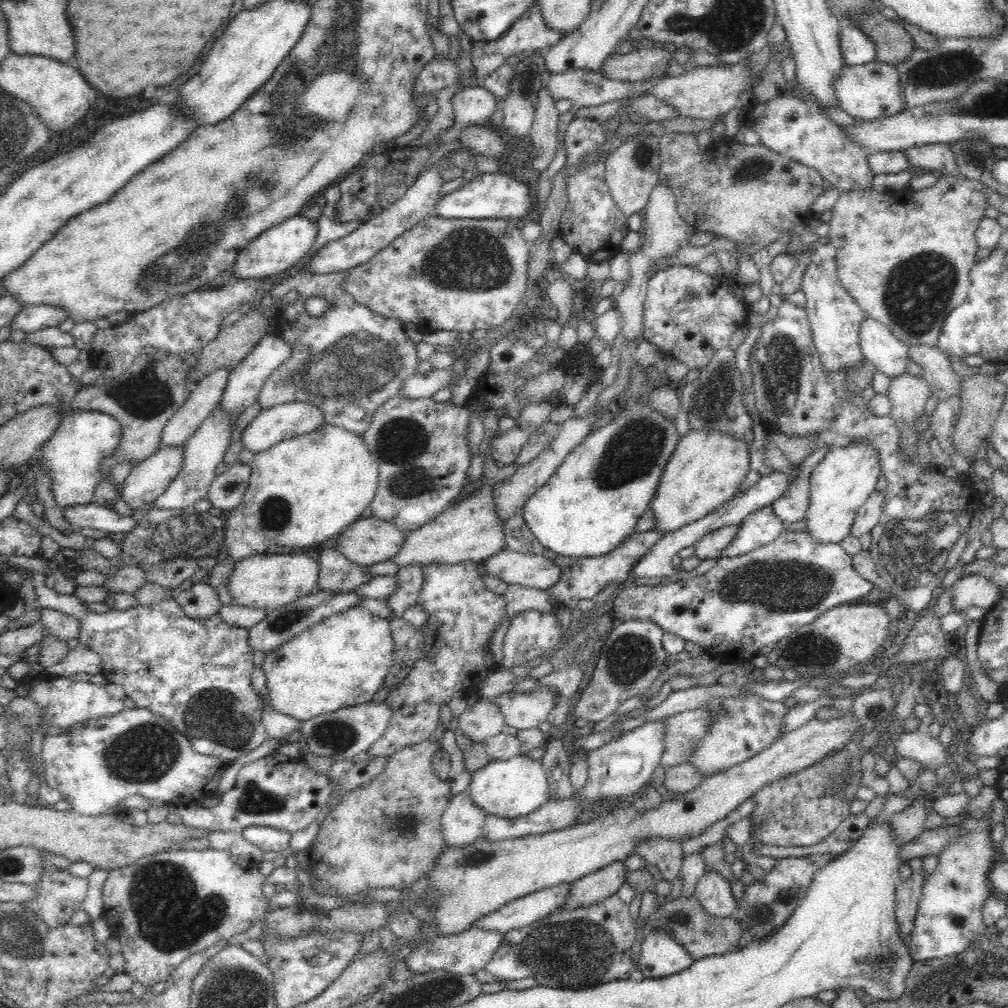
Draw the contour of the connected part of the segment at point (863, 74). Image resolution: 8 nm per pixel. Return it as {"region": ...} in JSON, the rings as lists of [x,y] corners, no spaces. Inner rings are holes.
{"region":[[[876,59],[866,64],[856,64],[856,66],[845,63],[836,79],[833,81],[833,88],[837,102],[842,110],[854,119],[876,120],[904,110],[898,71],[894,64],[883,63]]]}

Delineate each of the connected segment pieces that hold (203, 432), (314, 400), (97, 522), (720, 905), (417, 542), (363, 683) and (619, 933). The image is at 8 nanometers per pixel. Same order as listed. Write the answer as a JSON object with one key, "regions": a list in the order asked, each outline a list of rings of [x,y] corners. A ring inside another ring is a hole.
{"regions":[[[[216,409],[211,415],[208,415],[208,418],[202,421],[193,436],[190,436],[183,445],[184,463],[179,474],[175,480],[172,480],[167,490],[164,490],[164,493],[152,502],[152,508],[186,510],[194,507],[198,500],[206,499],[210,485],[215,478],[216,467],[223,462],[224,454],[231,444],[232,430],[232,419],[228,415],[224,415],[220,409]]],[[[346,271],[330,274],[300,273],[272,287],[270,293],[274,300],[281,299],[290,291],[298,293],[298,298],[294,302],[284,304],[284,308],[280,310],[276,321],[272,324],[272,331],[290,343],[292,354],[264,380],[256,402],[260,410],[284,403],[309,402],[320,408],[322,419],[326,424],[335,424],[348,432],[361,435],[370,428],[372,415],[376,409],[383,402],[400,394],[403,382],[417,373],[416,365],[419,361],[416,344],[408,339],[400,321],[383,317],[372,309],[356,303],[342,287],[344,276]],[[310,296],[322,296],[332,304],[332,307],[321,316],[309,316],[304,311],[304,301]]],[[[76,504],[63,509],[63,518],[78,528],[93,528],[104,533],[128,532],[138,522],[132,516],[119,516],[114,510],[91,504]]],[[[711,869],[700,877],[693,896],[704,911],[715,918],[733,917],[737,911],[738,904],[732,897],[729,882]]],[[[491,453],[485,454],[484,458],[480,492],[471,494],[466,502],[462,502],[458,506],[447,507],[444,512],[440,512],[438,516],[424,526],[408,532],[400,550],[386,561],[392,561],[399,568],[408,568],[408,566],[426,567],[428,564],[448,564],[452,566],[452,564],[462,564],[462,562],[480,564],[482,560],[490,558],[492,554],[496,554],[498,550],[505,548],[503,526],[498,521],[491,485],[510,478],[518,469],[518,465],[498,467]]],[[[350,606],[338,614],[311,624],[298,636],[291,638],[264,657],[261,668],[267,678],[267,696],[273,709],[298,720],[308,720],[324,713],[332,713],[368,702],[384,680],[394,652],[393,636],[388,618],[374,615],[366,609]]],[[[624,881],[616,890],[616,894],[599,903],[591,904],[588,908],[556,911],[536,920],[530,926],[506,932],[503,934],[503,942],[494,952],[492,959],[474,975],[475,980],[482,985],[504,985],[512,980],[532,978],[541,986],[580,991],[595,988],[600,983],[608,983],[612,980],[629,979],[630,970],[633,967],[631,948],[637,933],[637,928],[630,916],[630,904],[635,896],[635,888],[628,881]]]]}

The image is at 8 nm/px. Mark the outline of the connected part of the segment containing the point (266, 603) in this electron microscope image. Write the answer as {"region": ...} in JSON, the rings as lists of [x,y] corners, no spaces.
{"region":[[[262,553],[234,561],[231,574],[227,577],[226,587],[232,602],[268,611],[314,593],[318,576],[319,567],[316,558],[312,559],[303,554]]]}

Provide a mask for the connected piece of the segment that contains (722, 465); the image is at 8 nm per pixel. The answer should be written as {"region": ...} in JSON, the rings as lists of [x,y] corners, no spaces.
{"region":[[[690,430],[679,440],[660,476],[655,496],[648,508],[655,517],[651,529],[664,536],[685,524],[700,520],[731,500],[739,492],[740,485],[751,469],[748,450],[743,438],[737,440],[726,433]]]}

